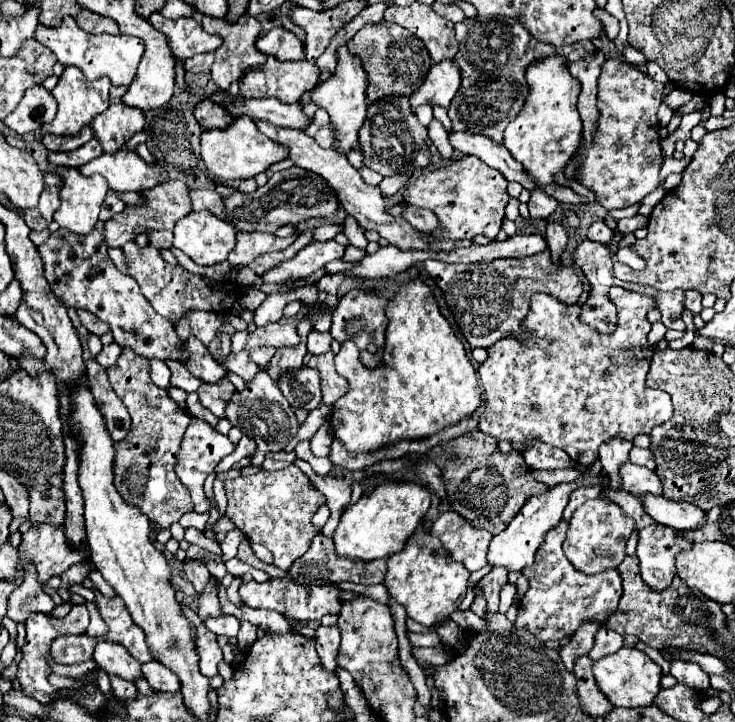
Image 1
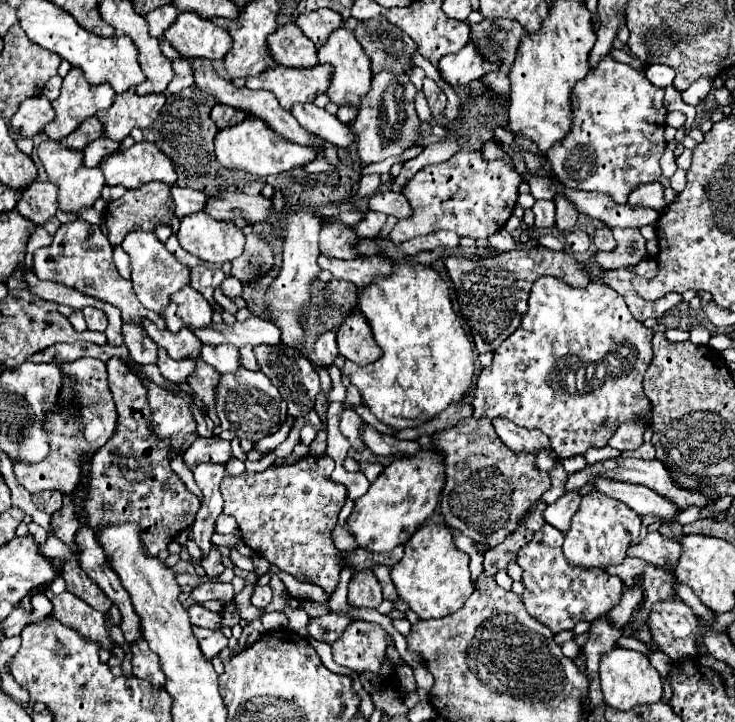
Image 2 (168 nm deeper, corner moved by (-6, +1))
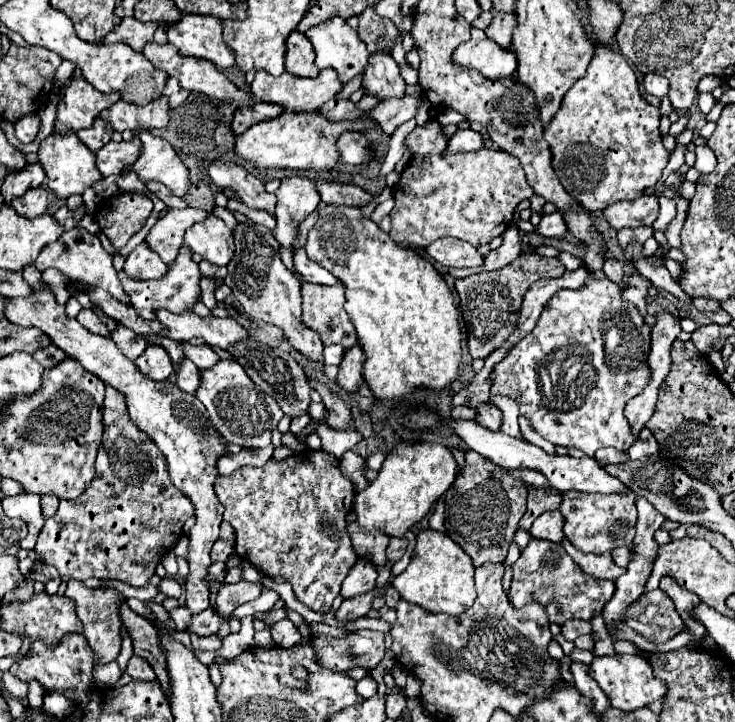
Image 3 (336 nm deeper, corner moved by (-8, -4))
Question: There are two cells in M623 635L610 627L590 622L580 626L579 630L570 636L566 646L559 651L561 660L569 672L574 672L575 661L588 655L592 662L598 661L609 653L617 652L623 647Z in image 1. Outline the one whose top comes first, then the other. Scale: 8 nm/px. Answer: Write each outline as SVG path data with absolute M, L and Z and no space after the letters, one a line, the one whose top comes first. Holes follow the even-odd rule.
M595 622L581 625L579 630L570 636L568 644L559 651L563 665L569 669L569 672L574 672L575 661L578 658L588 655L591 651L599 627L600 624Z
M600 625L599 631L596 632L593 647L588 652L588 658L592 662L598 661L609 653L617 652L623 647L623 635L618 634L614 630L610 630L610 627Z

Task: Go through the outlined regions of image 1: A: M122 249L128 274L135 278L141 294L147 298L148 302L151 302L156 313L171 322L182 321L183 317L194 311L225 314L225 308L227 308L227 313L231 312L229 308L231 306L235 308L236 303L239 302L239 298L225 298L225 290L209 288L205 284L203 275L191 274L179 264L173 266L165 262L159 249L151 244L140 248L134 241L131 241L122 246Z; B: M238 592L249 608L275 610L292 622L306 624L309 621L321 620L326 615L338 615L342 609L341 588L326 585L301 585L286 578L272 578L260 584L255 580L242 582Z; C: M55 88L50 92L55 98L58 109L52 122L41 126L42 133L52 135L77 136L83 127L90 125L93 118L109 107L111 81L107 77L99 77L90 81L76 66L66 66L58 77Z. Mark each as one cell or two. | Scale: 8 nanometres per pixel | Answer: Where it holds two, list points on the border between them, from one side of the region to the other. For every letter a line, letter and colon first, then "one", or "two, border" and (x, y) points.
A: one
B: one
C: one

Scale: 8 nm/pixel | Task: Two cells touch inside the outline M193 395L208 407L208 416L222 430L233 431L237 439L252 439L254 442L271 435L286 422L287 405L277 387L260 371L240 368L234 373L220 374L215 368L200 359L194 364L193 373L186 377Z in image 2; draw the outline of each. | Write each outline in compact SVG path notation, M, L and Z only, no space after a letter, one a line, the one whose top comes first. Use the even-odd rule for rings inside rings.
M198 359L194 364L193 373L186 377L193 395L208 407L208 416L215 426L220 425L219 417L214 408L214 386L217 385L218 376L220 376L220 373L215 368L205 363L205 361Z
M240 368L234 373L220 374L214 386L214 408L222 430L233 431L237 439L252 439L254 442L271 435L286 422L287 405L277 387L260 371Z

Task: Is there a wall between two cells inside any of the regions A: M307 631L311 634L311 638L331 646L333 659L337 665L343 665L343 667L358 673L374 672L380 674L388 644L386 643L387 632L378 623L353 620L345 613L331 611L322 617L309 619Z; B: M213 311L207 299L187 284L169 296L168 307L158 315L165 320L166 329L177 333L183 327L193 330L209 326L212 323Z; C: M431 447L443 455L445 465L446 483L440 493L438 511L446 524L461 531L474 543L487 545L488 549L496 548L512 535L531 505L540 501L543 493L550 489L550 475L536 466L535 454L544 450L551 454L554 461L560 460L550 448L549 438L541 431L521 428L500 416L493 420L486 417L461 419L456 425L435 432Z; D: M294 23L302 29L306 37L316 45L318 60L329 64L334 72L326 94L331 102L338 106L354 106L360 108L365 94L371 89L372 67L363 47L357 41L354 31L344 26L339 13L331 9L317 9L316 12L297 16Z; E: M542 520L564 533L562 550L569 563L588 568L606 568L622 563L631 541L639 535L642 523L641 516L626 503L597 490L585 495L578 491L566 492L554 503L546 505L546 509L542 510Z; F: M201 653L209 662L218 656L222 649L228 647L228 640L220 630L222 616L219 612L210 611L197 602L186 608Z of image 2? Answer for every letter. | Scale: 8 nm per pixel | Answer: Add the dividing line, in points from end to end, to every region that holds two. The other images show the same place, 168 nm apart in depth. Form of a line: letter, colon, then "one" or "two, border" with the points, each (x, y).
A: two, border (354, 620), (341, 633), (329, 645)
B: one
C: two, border (492, 420), (493, 431), (505, 444), (514, 451), (529, 451), (534, 454)
D: two, border (342, 24), (338, 25), (325, 38), (320, 47)
E: two, border (582, 495), (573, 514), (565, 533)
F: two, border (192, 626), (203, 626), (219, 630)

